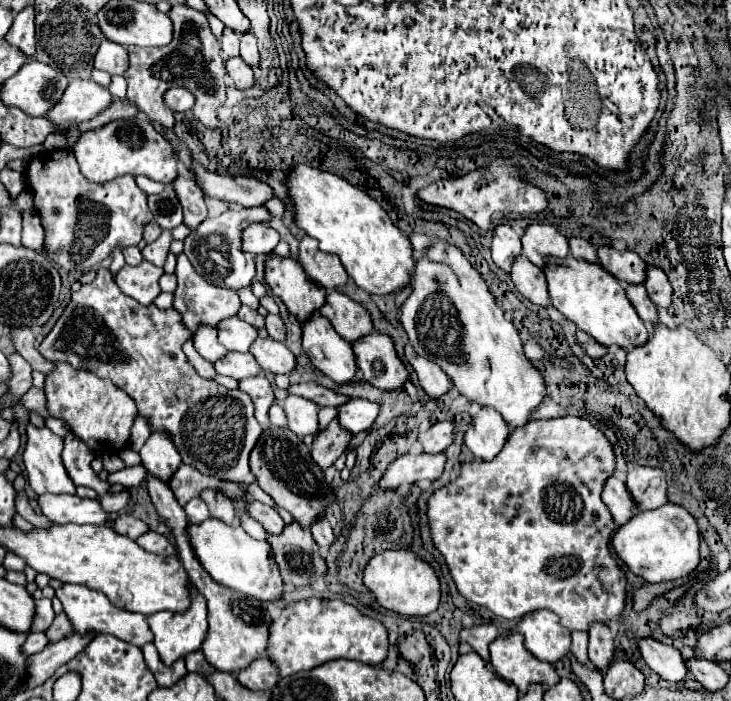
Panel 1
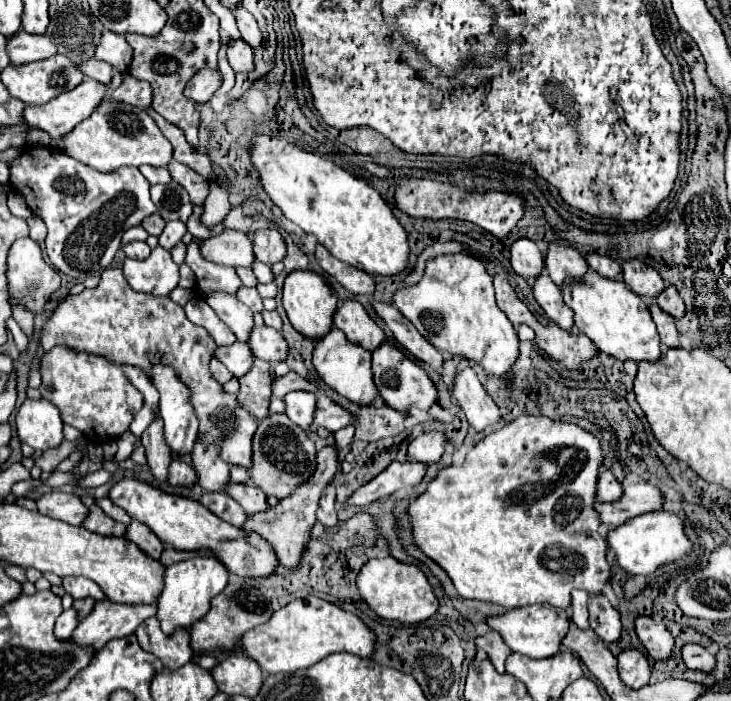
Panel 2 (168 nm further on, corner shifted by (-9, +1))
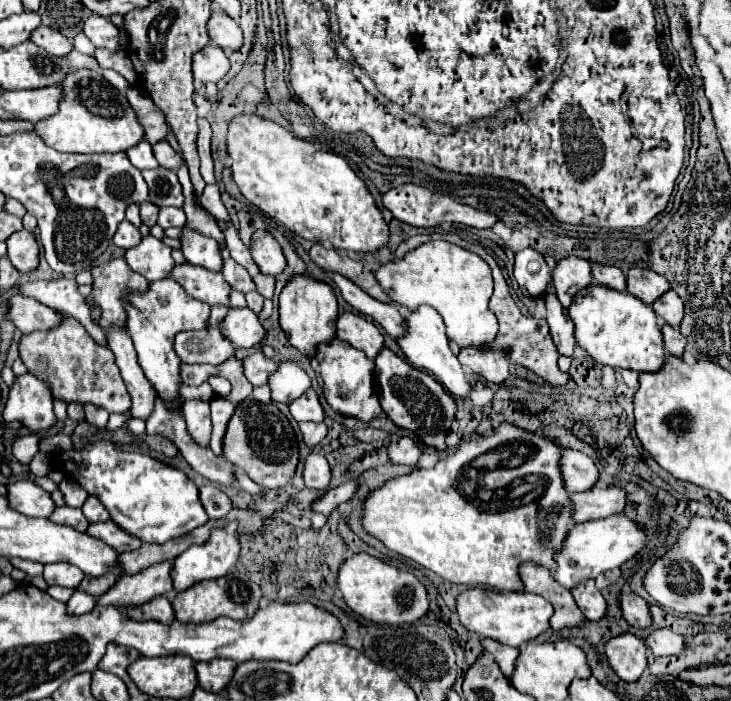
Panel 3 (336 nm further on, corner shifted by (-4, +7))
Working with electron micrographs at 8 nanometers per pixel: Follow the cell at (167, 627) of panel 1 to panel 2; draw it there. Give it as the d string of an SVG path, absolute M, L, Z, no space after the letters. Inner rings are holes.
M193 557L181 563L169 565L165 569L165 579L163 579L165 587L161 591L159 611L157 611L161 629L167 635L171 635L177 627L189 629L191 623L199 621L209 611L211 599L225 589L227 579L229 579L229 571L221 561L217 561L217 557Z

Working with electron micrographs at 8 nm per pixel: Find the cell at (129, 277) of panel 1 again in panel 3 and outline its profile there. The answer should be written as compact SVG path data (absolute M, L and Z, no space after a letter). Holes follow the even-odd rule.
M152 235L142 237L140 245L126 251L126 263L132 271L144 275L148 281L158 281L170 277L174 269L172 249Z

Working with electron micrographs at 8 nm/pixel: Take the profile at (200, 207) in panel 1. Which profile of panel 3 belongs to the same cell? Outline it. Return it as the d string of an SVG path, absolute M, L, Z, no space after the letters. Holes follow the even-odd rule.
M166 141L160 143L160 145L154 145L154 157L158 159L158 163L162 167L166 167L170 171L178 171L182 167L182 163L184 163L182 155L178 151L174 151L170 147L170 143L166 143Z

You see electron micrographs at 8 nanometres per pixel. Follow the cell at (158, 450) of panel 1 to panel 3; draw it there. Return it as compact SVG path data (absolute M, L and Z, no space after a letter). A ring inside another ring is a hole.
M160 279L150 283L148 293L130 293L128 303L128 335L134 341L134 349L138 353L138 363L146 375L146 379L156 389L158 397L172 413L182 413L182 401L178 389L182 385L180 377L180 357L174 351L174 335L178 331L188 331L192 327L206 327L206 319L210 315L210 307L202 301L196 301L184 293L184 289L172 279Z

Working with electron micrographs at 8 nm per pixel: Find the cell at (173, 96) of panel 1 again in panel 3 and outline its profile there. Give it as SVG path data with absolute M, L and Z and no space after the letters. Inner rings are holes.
M208 45L202 51L198 51L192 59L192 73L194 79L200 83L218 83L230 69L230 61L226 57L226 53L216 47L216 45Z

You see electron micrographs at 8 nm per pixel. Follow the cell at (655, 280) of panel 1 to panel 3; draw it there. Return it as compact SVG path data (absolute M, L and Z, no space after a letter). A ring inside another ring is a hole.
M668 289L662 297L658 297L652 305L652 309L656 311L656 315L666 321L668 325L672 327L678 327L680 321L682 321L682 315L684 315L684 303L682 299L676 295L674 289Z

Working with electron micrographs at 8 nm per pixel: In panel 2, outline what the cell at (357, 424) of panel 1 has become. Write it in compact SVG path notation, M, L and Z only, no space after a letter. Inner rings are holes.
M319 393L317 397L317 411L313 417L313 427L311 431L317 431L319 427L325 427L327 431L335 433L341 427L347 427L353 423L353 417L341 409L339 405L335 405L325 393Z

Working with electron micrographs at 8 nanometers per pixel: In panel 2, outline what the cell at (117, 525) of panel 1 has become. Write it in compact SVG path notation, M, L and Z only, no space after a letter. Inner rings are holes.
M97 505L89 507L89 515L87 515L85 523L81 523L81 525L85 525L93 533L103 533L103 535L123 535L125 527L127 527L123 523L109 519Z

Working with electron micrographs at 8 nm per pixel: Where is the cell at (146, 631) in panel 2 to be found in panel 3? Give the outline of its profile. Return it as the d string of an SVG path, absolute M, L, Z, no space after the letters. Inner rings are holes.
M156 597L156 601L150 601L144 609L124 609L124 613L132 621L158 621L164 625L170 625L176 617L172 603L166 597Z

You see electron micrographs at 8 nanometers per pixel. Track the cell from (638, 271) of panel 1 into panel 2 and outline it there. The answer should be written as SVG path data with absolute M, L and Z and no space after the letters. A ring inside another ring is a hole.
M635 259L623 263L623 281L631 291L647 299L655 299L667 287L653 267Z

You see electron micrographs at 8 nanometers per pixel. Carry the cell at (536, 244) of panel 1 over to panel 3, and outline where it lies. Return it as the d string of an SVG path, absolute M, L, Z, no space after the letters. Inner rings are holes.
M564 257L556 263L552 271L552 285L558 301L568 307L572 297L592 283L590 263L582 257Z

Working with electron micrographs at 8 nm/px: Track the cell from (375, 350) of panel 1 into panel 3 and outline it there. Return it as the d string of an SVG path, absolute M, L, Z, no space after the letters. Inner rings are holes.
M384 347L378 353L374 363L376 363L374 377L380 385L380 405L382 405L384 413L398 427L414 431L426 445L444 449L446 447L444 437L456 415L454 397L450 393L446 393L446 389L432 375L416 369L412 363L408 363L404 357L398 357L388 347Z

